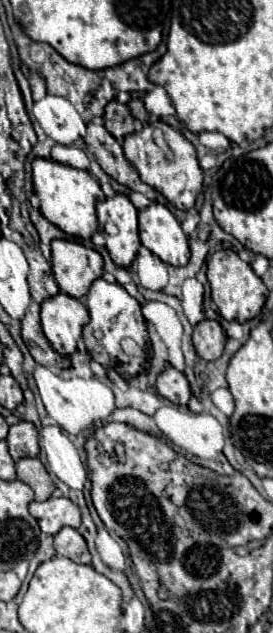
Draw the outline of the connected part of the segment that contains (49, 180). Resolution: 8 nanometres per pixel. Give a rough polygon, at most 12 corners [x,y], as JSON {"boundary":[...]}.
{"boundary":[[33,160],[41,214],[65,234],[99,230],[99,182],[87,170]]}

